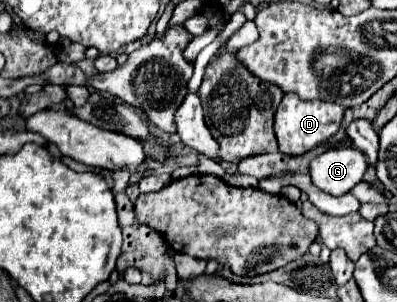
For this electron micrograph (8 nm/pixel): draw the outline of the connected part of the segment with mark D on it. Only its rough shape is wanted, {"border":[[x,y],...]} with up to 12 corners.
{"border":[[285,93],[279,151],[301,155],[341,127],[343,107]]}

